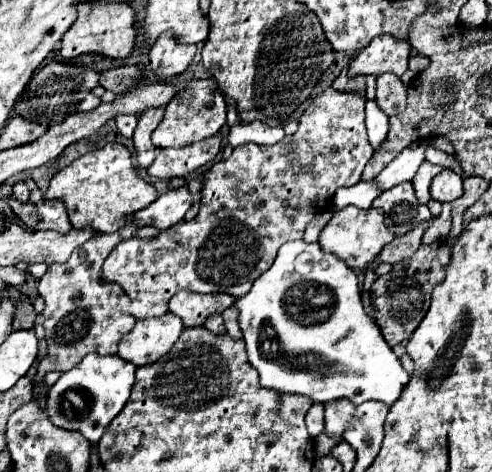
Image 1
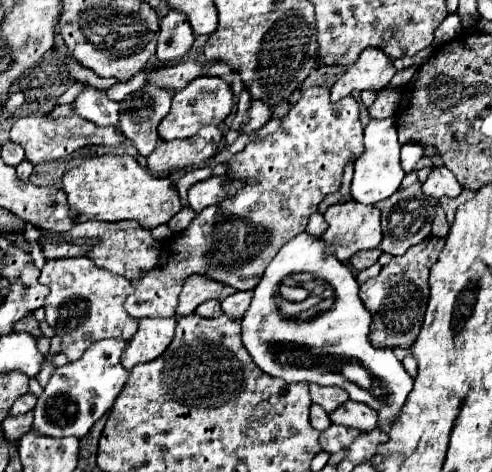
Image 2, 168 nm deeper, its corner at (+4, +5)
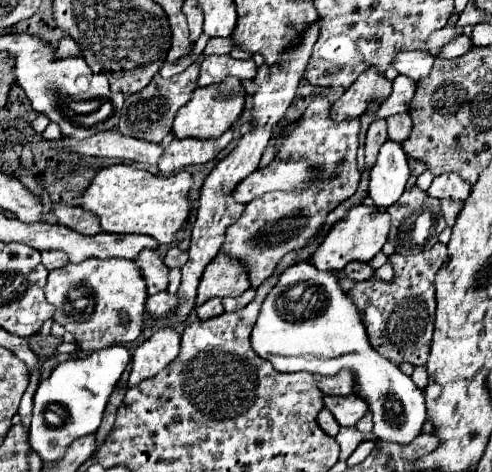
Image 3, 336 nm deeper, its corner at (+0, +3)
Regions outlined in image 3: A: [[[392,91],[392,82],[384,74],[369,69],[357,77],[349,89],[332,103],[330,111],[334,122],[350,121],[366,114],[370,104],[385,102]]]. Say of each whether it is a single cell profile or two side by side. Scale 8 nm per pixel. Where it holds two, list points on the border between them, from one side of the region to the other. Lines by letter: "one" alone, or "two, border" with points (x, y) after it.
A: one

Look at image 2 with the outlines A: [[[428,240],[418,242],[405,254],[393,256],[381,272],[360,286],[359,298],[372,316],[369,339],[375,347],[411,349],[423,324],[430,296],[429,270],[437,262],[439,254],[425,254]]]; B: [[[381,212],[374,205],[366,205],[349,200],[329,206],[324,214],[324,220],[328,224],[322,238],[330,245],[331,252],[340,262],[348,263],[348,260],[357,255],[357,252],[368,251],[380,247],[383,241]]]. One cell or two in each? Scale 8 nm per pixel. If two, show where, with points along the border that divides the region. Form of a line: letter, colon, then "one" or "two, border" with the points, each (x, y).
A: one
B: one

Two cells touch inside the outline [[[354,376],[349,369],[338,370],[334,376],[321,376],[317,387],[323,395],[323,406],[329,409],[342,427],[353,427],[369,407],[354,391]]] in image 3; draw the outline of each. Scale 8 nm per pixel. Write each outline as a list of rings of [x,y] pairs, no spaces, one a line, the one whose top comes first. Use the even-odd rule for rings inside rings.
[[[349,369],[338,370],[334,376],[321,376],[317,380],[317,387],[321,390],[322,395],[341,395],[347,396],[353,394],[354,391],[354,376]]]
[[[355,392],[347,396],[324,394],[323,406],[329,409],[342,427],[353,427],[357,421],[361,421],[369,409],[365,400]]]

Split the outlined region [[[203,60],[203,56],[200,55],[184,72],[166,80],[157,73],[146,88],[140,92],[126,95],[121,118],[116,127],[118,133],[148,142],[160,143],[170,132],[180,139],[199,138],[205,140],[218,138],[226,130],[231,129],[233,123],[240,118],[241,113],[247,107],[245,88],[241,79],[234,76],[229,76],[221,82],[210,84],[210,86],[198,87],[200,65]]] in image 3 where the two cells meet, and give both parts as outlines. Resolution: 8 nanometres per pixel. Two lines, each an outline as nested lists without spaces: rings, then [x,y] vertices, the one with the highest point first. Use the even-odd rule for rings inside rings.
[[[199,56],[184,72],[163,79],[158,73],[153,80],[140,92],[128,94],[121,110],[121,118],[117,123],[118,133],[148,142],[160,143],[167,134],[172,132],[172,124],[178,110],[191,100],[193,91],[198,88],[200,65],[203,56]]]
[[[229,76],[227,79],[198,87],[193,91],[191,100],[180,108],[172,124],[172,134],[176,138],[199,138],[201,140],[218,138],[240,118],[246,105],[247,95],[240,78]]]

